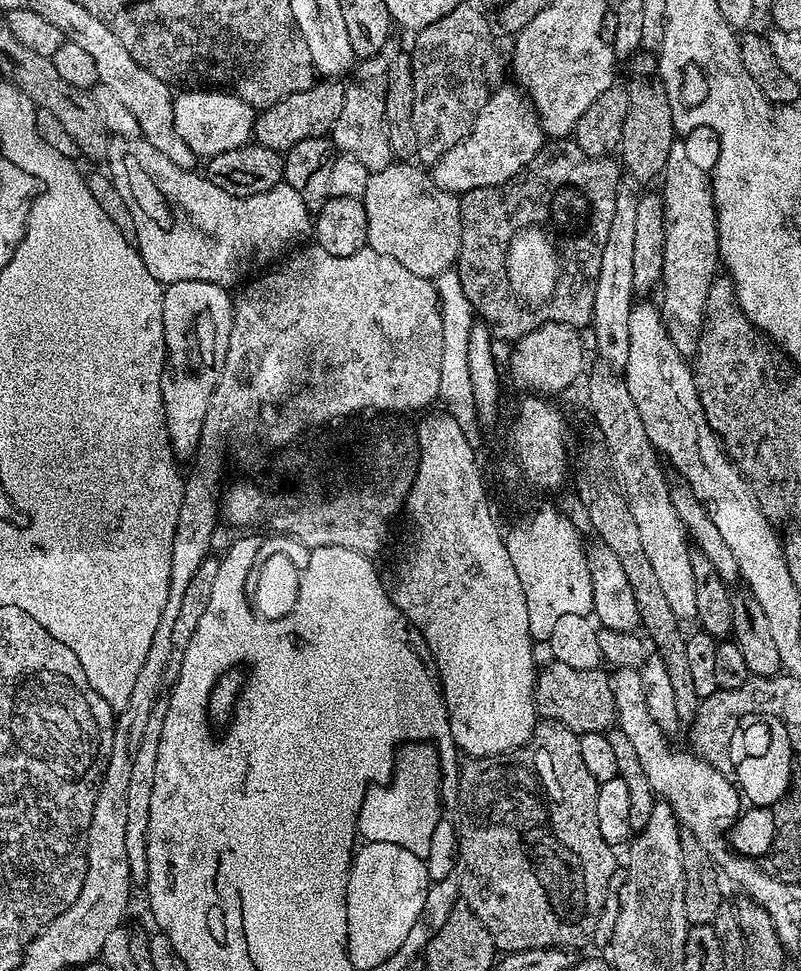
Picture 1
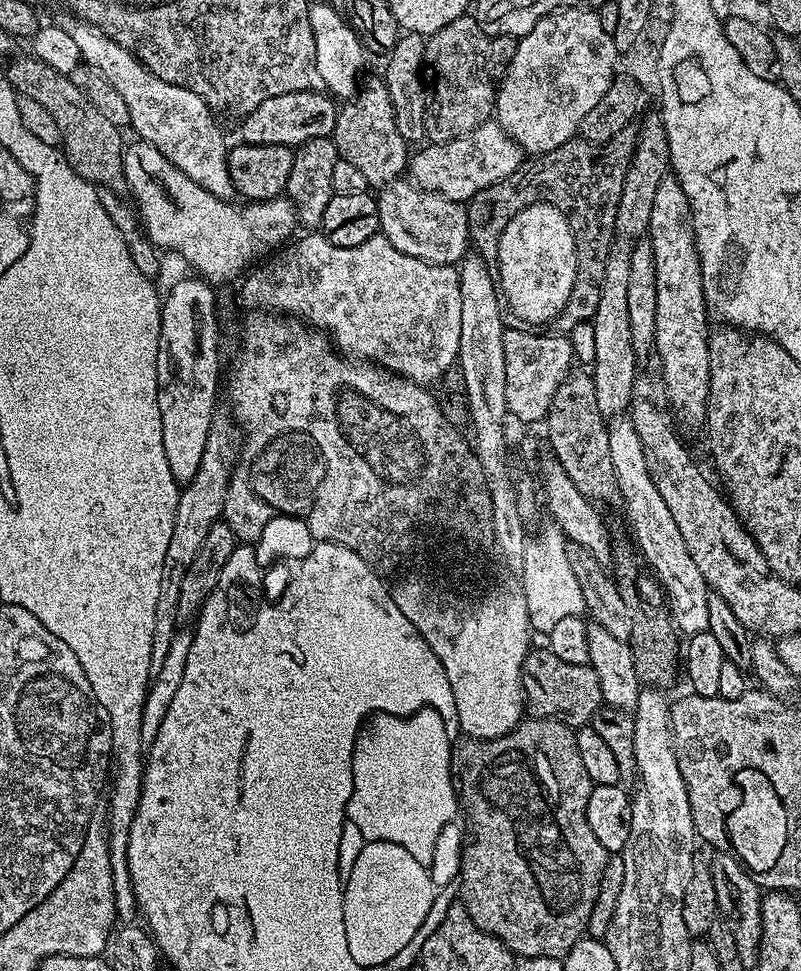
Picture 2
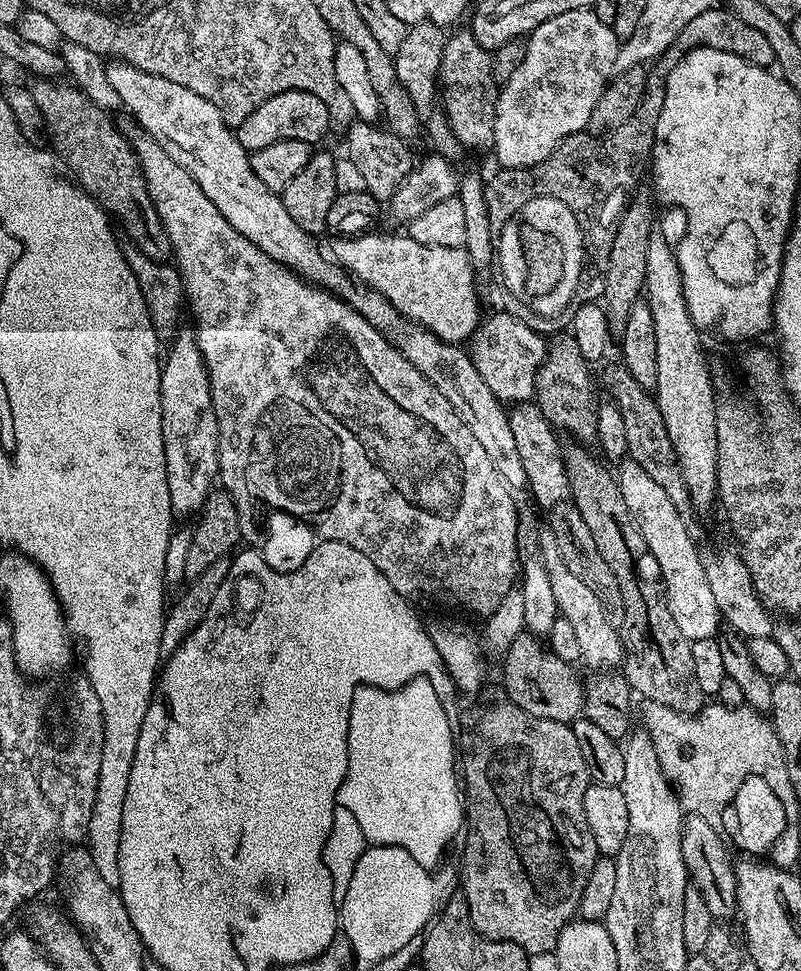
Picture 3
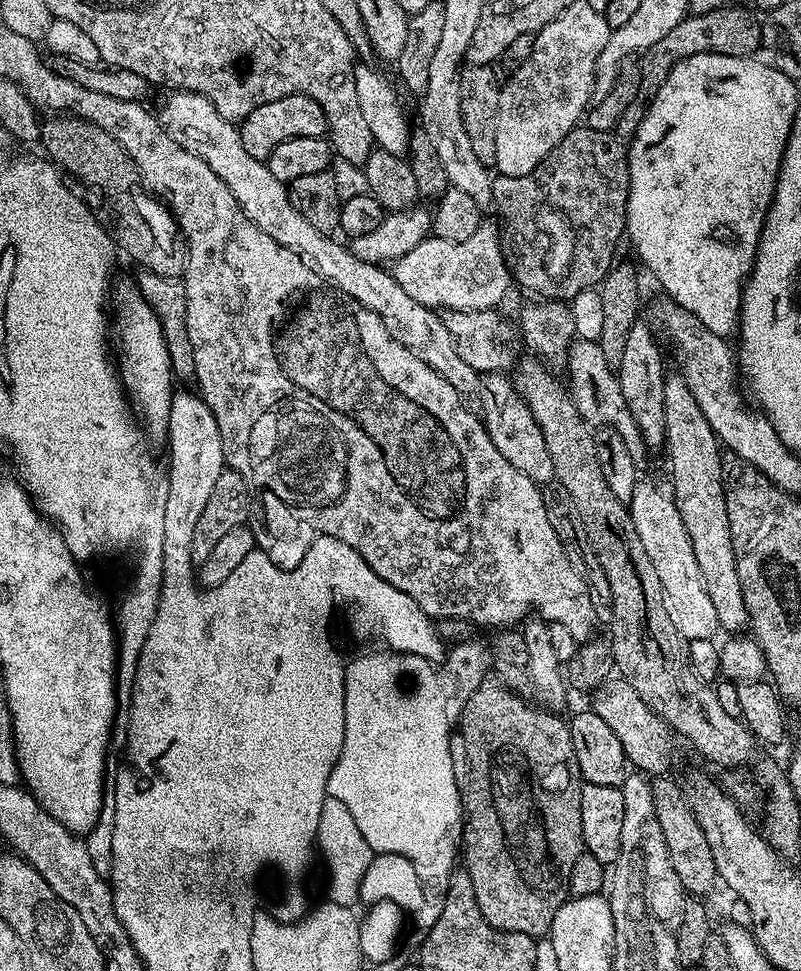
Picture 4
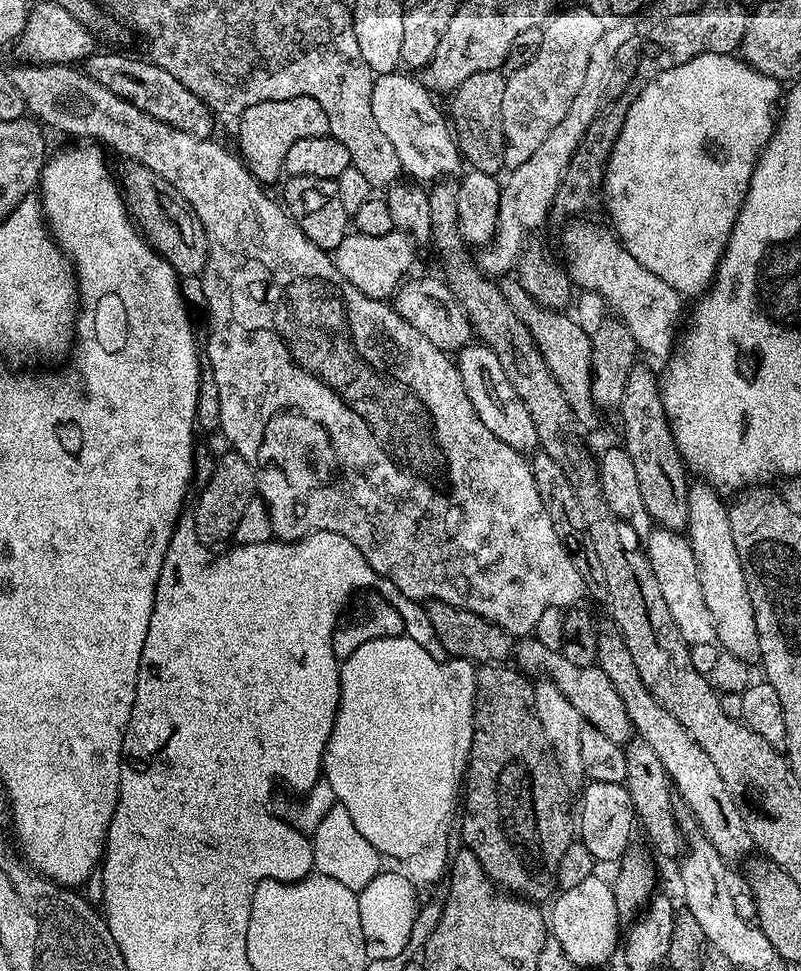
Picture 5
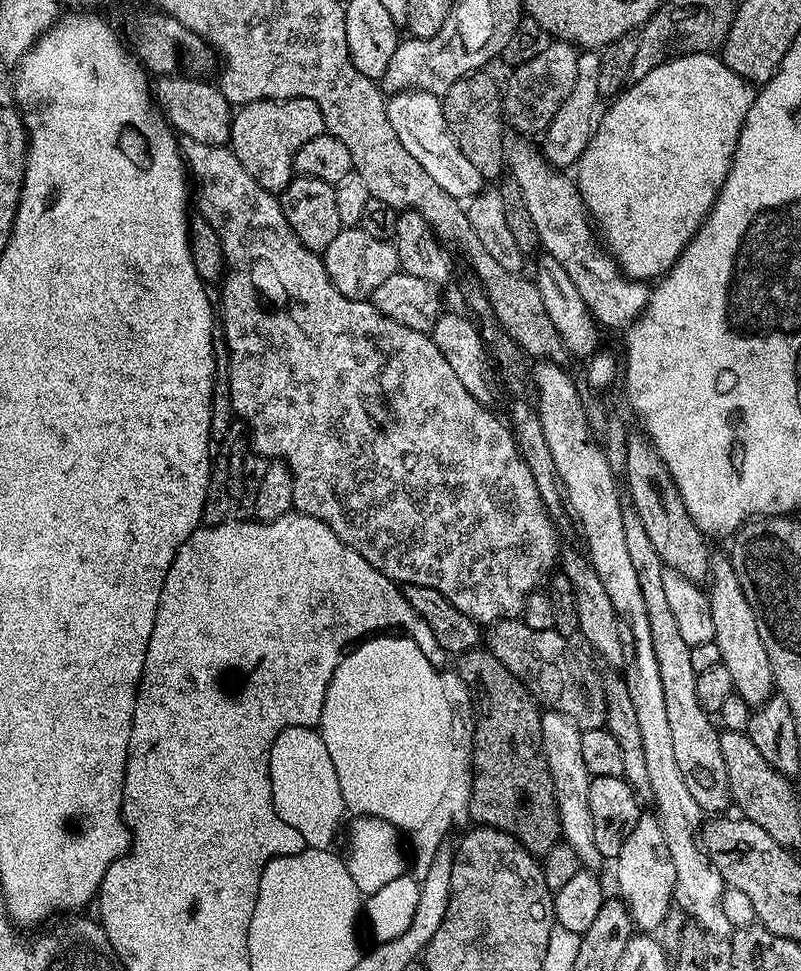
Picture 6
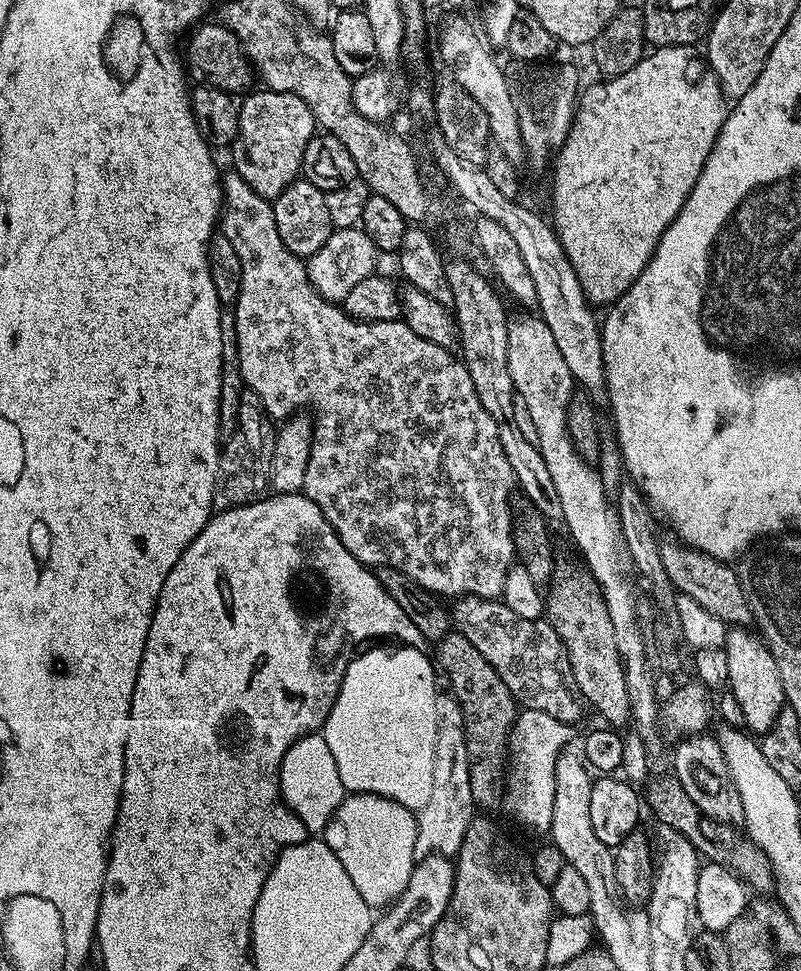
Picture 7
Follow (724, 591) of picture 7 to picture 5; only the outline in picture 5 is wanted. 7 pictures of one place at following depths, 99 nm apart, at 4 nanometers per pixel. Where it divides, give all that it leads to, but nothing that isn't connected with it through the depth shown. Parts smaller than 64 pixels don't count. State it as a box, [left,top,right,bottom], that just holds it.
[618,362,690,532]

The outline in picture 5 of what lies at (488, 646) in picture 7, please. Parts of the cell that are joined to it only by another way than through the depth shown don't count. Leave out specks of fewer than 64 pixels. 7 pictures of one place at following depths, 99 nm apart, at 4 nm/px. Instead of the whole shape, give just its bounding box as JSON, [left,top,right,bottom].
[514,638,634,745]

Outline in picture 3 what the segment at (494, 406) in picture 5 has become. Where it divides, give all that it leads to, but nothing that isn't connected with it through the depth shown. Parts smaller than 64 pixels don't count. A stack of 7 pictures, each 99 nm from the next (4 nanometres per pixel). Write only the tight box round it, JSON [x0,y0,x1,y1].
[508,402,571,510]

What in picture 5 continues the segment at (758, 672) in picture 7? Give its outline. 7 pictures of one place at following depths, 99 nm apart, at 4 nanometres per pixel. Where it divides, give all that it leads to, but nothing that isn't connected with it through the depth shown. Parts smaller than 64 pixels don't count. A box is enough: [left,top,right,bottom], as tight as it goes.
[686,482,759,661]

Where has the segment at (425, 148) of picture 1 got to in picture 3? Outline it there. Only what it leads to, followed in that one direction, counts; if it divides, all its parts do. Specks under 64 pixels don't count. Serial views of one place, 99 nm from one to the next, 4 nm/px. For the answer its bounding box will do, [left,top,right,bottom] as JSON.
[438,30,498,149]

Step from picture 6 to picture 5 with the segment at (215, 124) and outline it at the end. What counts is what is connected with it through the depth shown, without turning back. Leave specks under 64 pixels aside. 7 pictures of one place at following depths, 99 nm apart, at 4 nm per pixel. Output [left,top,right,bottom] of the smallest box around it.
[86,51,214,137]

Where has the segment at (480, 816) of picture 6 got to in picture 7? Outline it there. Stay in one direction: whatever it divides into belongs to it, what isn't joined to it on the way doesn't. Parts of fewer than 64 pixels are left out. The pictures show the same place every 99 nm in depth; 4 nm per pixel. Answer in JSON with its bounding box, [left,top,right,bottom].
[435,630,518,810]

